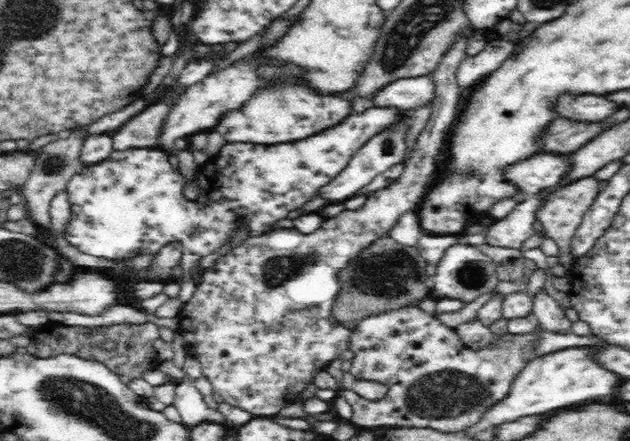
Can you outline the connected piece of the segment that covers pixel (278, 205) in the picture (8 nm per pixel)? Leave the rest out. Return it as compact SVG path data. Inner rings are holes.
M370 108L362 114L350 116L346 122L322 132L318 136L310 136L312 140L262 146L262 144L227 142L214 154L206 164L196 166L194 176L184 174L184 170L172 166L168 162L168 152L154 148L132 148L126 152L114 152L110 160L104 164L92 165L81 174L74 176L66 185L68 200L71 206L72 220L66 230L66 240L78 250L92 256L100 256L110 260L152 256L162 250L166 244L177 242L183 246L182 261L188 268L198 264L204 256L218 254L222 248L232 248L236 242L236 234L244 232L246 238L266 234L278 228L278 222L288 218L290 212L304 208L308 202L322 197L328 184L349 168L348 164L360 147L381 128L389 125L399 109ZM186 186L198 189L196 200L182 198Z

